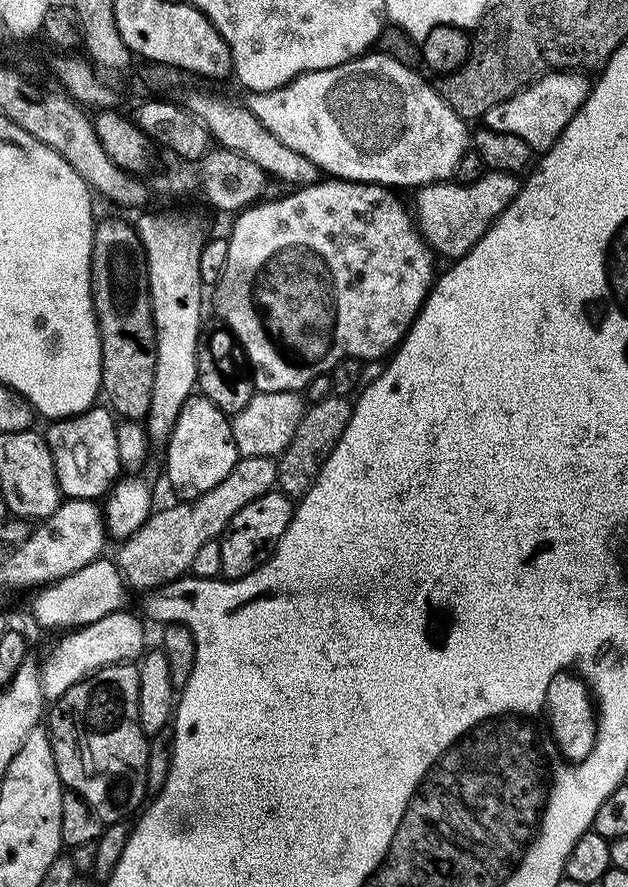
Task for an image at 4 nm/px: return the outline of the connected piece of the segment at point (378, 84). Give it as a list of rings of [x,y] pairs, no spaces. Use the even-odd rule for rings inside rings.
[[[372,50],[365,55],[354,57],[345,64],[295,76],[289,84],[284,84],[269,92],[253,92],[247,97],[249,100],[246,100],[246,106],[254,114],[254,118],[258,122],[262,122],[262,126],[266,126],[266,130],[270,130],[270,134],[274,134],[274,138],[278,138],[278,142],[282,142],[282,146],[310,158],[310,162],[314,162],[321,173],[327,174],[329,177],[338,180],[354,180],[358,184],[382,184],[393,190],[401,190],[400,188],[416,190],[425,184],[438,184],[455,177],[456,167],[462,154],[469,151],[470,148],[469,125],[457,112],[450,110],[450,106],[440,96],[439,91],[433,85],[431,88],[418,73],[416,68],[406,67],[402,62],[390,58],[385,52]]]

